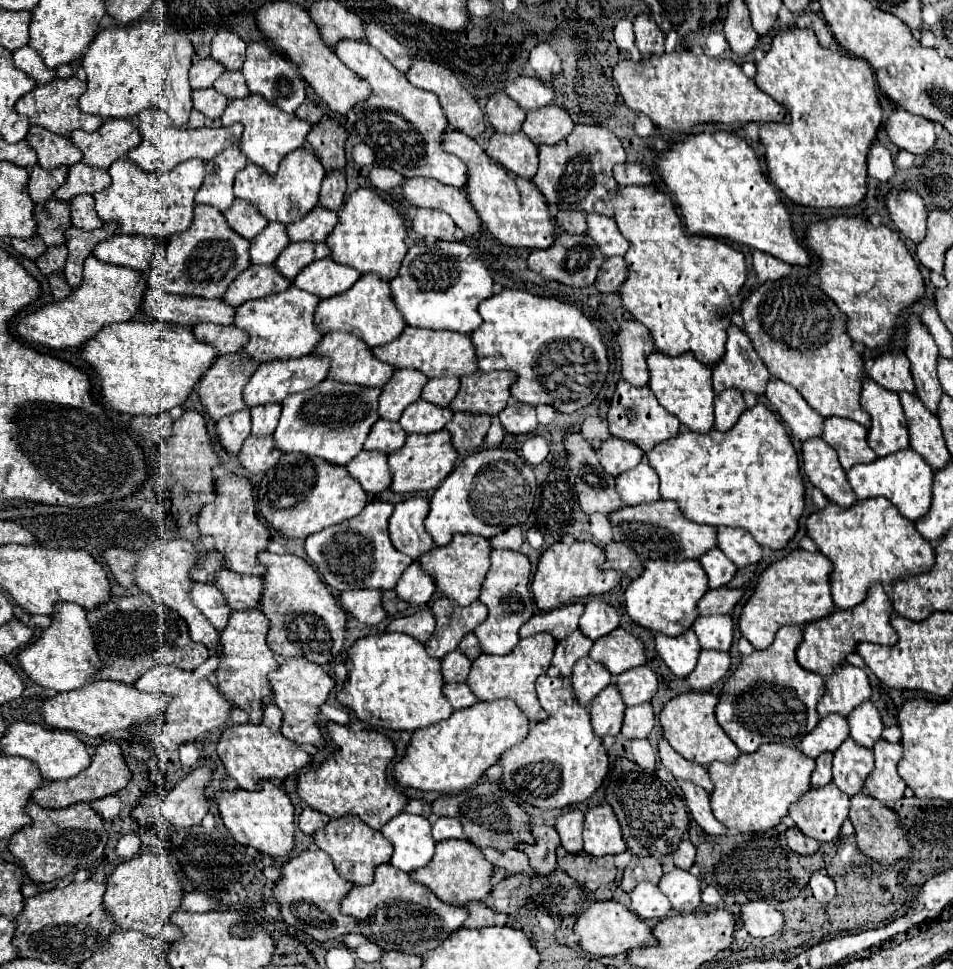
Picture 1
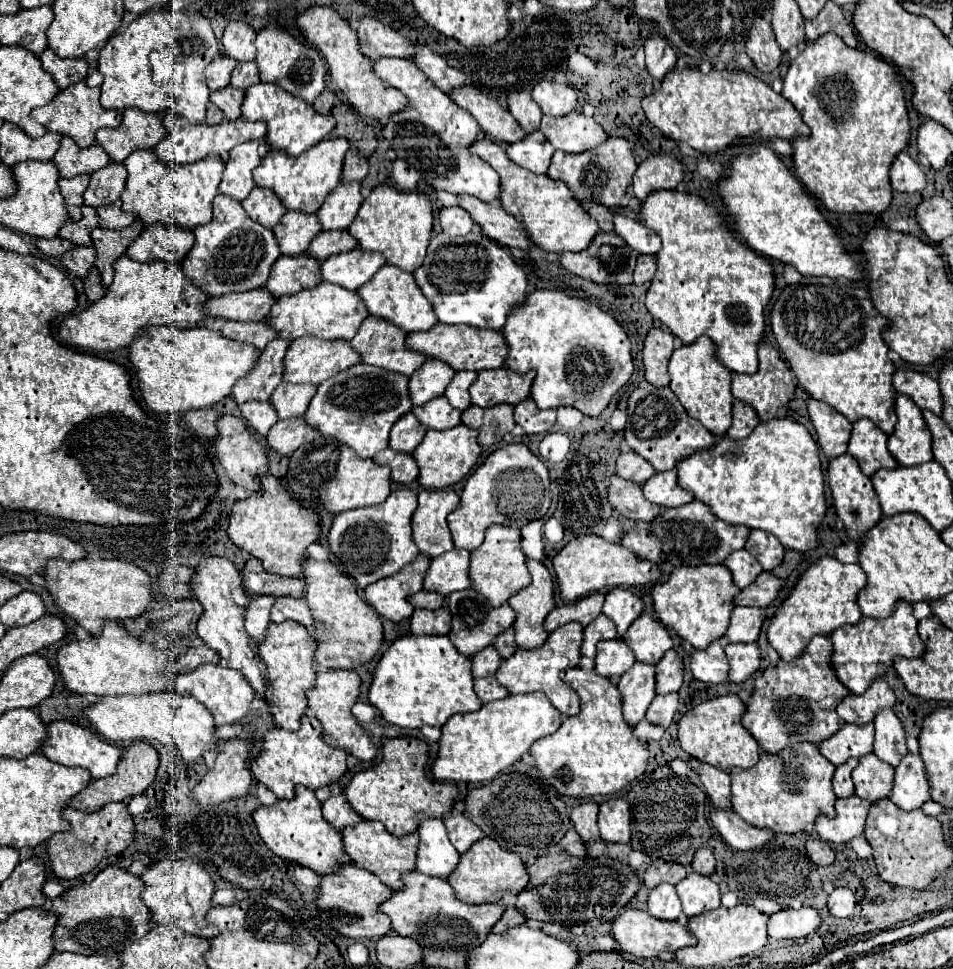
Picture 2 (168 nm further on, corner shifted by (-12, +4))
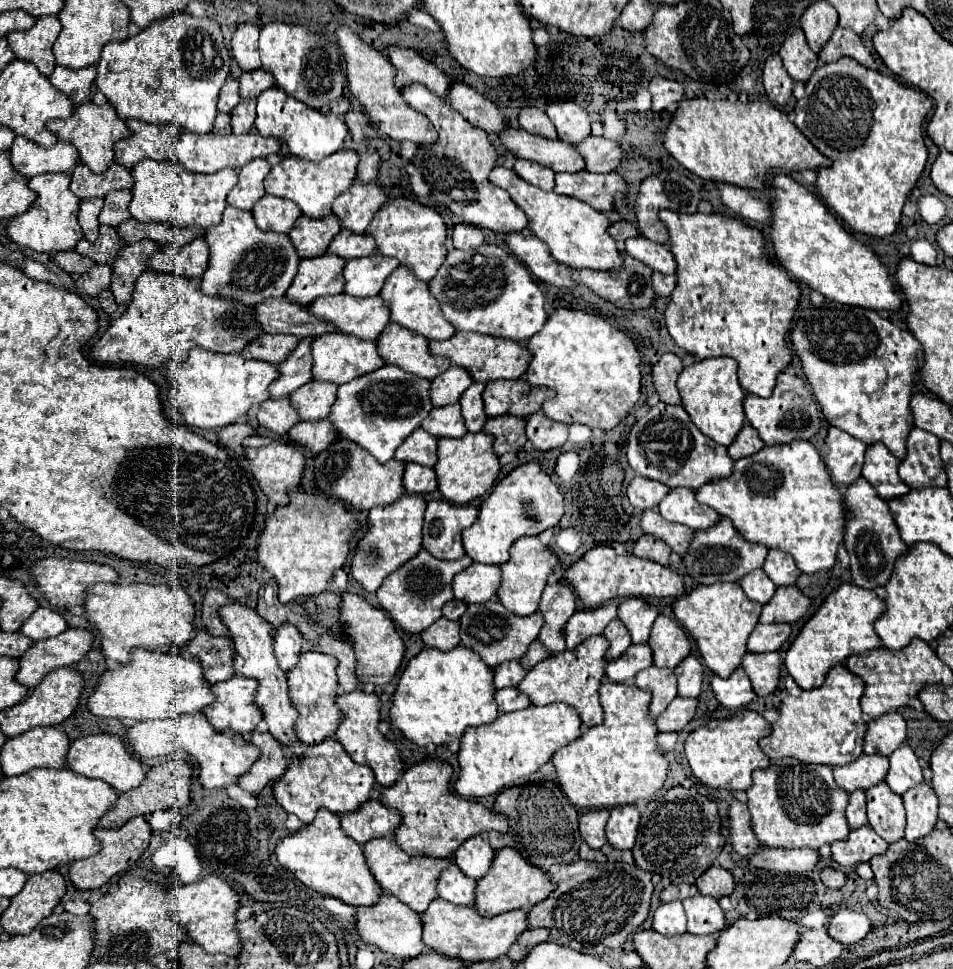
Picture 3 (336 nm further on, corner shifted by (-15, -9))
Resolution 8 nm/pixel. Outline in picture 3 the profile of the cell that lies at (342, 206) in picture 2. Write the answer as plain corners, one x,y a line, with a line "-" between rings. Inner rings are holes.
356,180
346,192
342,192
332,206
332,212
340,218
342,228
356,234
364,234
374,214
388,200
388,192
378,182

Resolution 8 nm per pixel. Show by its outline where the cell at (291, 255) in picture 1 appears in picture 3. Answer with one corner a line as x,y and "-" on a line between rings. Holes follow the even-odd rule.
344,228
332,240
328,252
340,254
344,260
360,258
360,256
370,256
370,254
376,252
376,242
372,242
372,238
368,238
366,234
354,234
354,232

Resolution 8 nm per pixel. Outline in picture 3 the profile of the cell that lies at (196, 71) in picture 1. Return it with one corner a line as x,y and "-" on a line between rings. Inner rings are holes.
230,76
230,78
226,80
226,84
222,86
220,100
218,100
218,110
220,110
222,114
230,114
230,112
238,106
240,100
242,100
242,98
240,98
240,94
238,94
238,80

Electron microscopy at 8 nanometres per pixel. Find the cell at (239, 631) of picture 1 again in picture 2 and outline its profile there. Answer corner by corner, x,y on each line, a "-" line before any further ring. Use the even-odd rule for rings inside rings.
283,621
283,623
269,623
267,635
263,641
257,645
261,659
265,661
269,681
265,689
265,699
267,705
271,707
271,715
275,723
283,729
299,729
299,719
305,715
307,701
305,701
305,691
313,687
315,683
315,671
313,671
313,651
315,651
315,641
309,637
307,629
297,625
295,621

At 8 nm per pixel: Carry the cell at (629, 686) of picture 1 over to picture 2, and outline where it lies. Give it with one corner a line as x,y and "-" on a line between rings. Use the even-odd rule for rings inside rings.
669,649
655,667
657,667
657,695
679,691
683,683
683,669
677,653

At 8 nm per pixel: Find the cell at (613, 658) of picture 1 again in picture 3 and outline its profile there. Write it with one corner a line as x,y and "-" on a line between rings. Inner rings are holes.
664,614
656,618
648,644
654,652
654,666
658,668
676,668
692,650
686,630

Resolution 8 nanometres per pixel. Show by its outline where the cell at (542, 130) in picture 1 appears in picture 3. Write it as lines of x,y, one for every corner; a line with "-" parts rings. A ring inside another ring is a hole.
588,136
576,146
576,150
586,160
586,170
596,174
608,174
620,166
622,148
618,142
598,136

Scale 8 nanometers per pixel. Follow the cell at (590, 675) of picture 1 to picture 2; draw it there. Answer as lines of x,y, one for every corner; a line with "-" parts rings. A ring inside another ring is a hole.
617,639
597,643
597,657
595,657
595,673
617,681
631,665
635,657
631,649

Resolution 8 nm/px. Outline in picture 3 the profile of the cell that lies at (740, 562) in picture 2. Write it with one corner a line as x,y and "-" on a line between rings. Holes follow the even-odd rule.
754,570
754,572
746,574
740,580
740,586
750,600
760,602
760,604
766,604
776,592
776,584
764,574
764,570

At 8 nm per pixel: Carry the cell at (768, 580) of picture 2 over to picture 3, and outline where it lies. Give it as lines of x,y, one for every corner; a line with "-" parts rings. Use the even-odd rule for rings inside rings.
780,586
774,598
764,604
760,622
798,622
810,608
812,600
804,596
796,586

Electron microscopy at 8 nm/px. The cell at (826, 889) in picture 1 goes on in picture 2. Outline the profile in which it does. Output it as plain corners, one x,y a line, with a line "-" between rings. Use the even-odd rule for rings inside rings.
837,887
827,899
827,907
829,907
829,913
833,917
849,917
849,915
853,915
855,903
857,903
855,893
851,889
847,889
847,887

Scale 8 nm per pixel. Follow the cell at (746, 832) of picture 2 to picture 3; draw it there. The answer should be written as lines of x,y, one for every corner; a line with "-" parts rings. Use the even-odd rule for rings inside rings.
766,848
758,850
748,862
756,868
764,868
770,872
796,872
796,874
810,874
818,868
822,856
818,850
802,848
802,850
782,850
782,848

